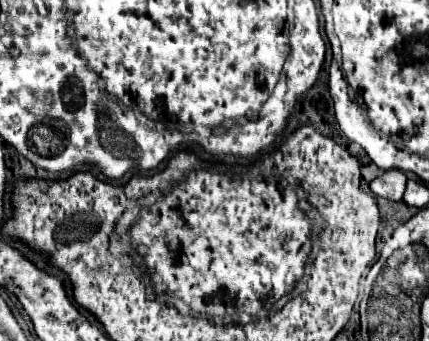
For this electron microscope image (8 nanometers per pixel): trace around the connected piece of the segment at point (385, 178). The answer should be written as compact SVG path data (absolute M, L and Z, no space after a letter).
M398 169L384 171L370 183L370 189L376 197L386 197L390 201L402 201L404 187L406 187L406 175L400 173Z

